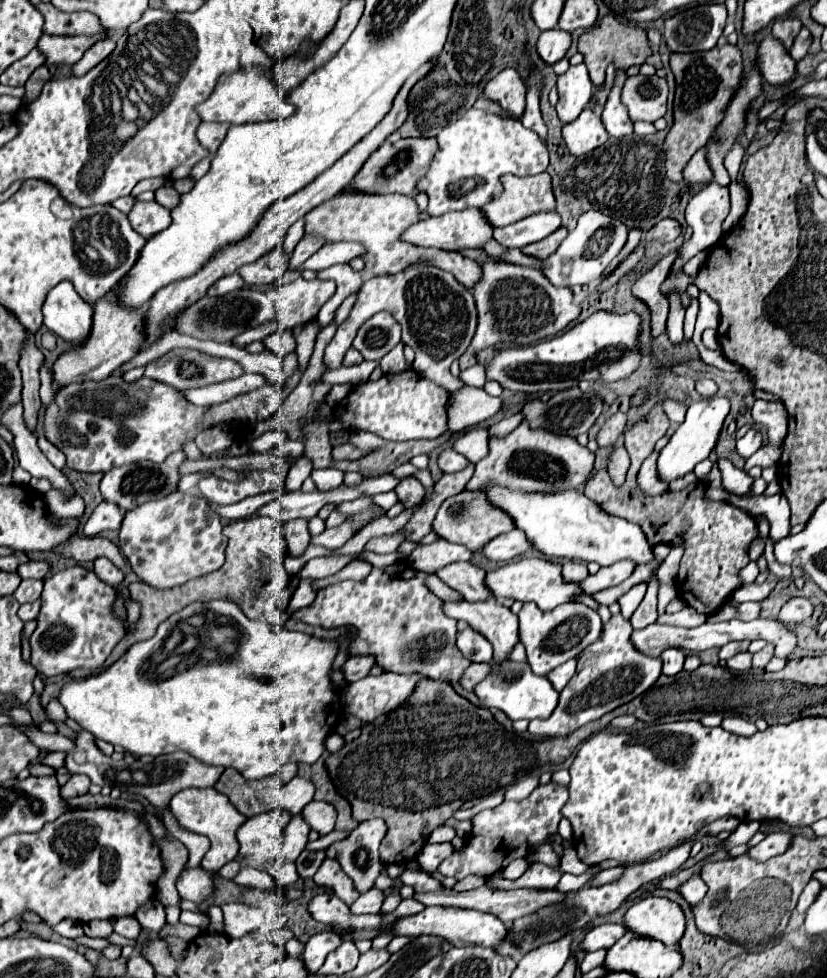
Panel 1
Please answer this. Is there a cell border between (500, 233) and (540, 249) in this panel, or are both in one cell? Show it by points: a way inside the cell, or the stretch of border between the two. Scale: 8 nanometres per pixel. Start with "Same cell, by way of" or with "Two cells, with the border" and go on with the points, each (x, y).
Two cells, with the border (521, 249), (525, 246), (528, 246), (529, 244), (534, 244), (536, 241), (544, 240), (553, 232), (556, 232), (562, 225)

